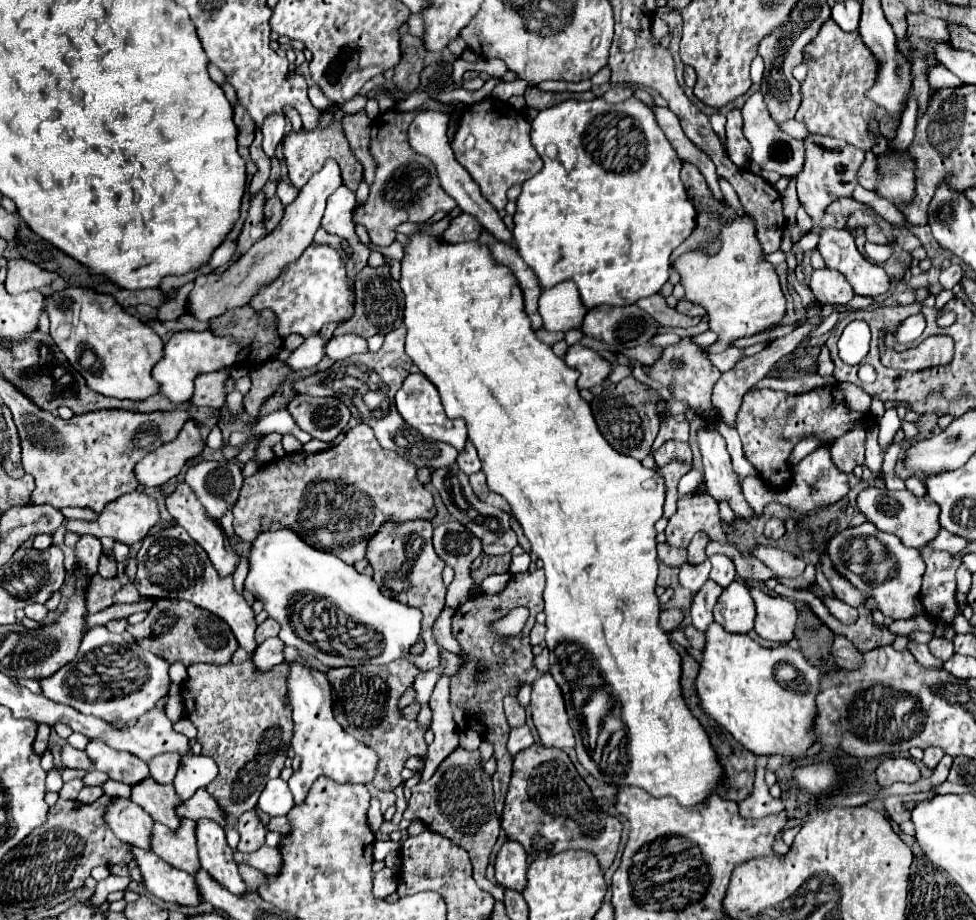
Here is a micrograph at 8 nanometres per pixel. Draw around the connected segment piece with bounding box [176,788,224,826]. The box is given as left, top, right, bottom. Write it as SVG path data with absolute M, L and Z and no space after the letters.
M198 788L198 792L194 796L190 796L190 800L182 800L182 804L178 804L176 812L178 812L178 816L190 818L190 820L210 818L210 820L216 820L218 824L224 826L222 810L214 802L214 798L206 792L206 788Z

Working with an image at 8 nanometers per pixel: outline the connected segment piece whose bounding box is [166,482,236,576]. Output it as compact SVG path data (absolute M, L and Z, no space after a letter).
M186 482L176 484L176 490L166 498L166 508L168 508L170 516L190 534L190 538L194 538L194 540L206 550L210 562L214 564L214 568L216 568L222 576L228 576L228 574L234 572L236 552L234 552L234 550L228 550L228 542L226 542L226 536L224 536L222 528L218 526L218 522L214 524L214 520L206 516L204 506L198 502L198 498L194 496L194 492L190 490L190 486L188 486Z

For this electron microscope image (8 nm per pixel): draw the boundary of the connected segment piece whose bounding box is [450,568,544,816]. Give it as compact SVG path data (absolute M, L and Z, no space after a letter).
M540 568L536 572L520 572L510 578L508 586L500 594L474 596L466 604L462 604L452 618L452 634L462 646L462 664L460 664L460 670L450 676L450 706L454 712L454 722L458 732L464 732L476 726L482 738L494 746L494 758L498 768L492 778L492 784L494 784L494 802L496 802L498 816L504 808L504 796L506 796L510 772L512 772L512 758L506 750L510 726L506 722L502 702L506 696L516 696L522 684L534 682L540 676L540 672L534 666L534 654L530 644L530 630L536 622L536 616L528 618L528 624L520 636L504 638L504 640L494 636L488 630L488 622L492 622L494 618L500 618L502 612L522 606L524 604L522 600L526 600L526 606L530 608L530 612L538 614L544 608L542 590L544 590L544 572Z

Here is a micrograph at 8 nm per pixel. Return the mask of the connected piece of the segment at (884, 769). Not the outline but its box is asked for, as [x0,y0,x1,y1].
[876,756,920,786]

